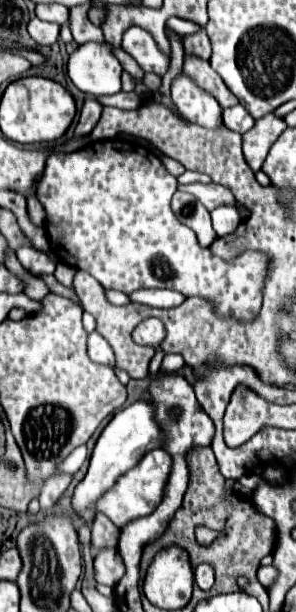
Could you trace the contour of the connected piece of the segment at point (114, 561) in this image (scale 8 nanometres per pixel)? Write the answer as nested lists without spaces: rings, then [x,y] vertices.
[[[117,548],[104,549],[101,555],[94,559],[94,578],[97,583],[114,587],[125,574],[125,565]]]

